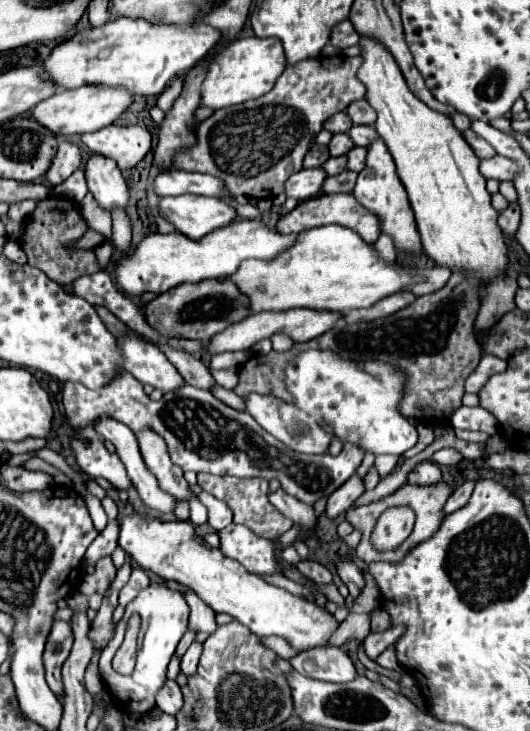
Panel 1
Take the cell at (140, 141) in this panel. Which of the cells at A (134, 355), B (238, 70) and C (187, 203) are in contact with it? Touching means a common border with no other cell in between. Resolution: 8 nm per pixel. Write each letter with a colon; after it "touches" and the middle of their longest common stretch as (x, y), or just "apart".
A: apart
B: apart
C: apart

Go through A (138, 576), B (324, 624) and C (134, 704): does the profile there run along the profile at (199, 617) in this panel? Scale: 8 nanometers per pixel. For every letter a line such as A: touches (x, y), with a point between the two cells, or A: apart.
A: apart
B: touches (201, 599)
C: touches (189, 609)

